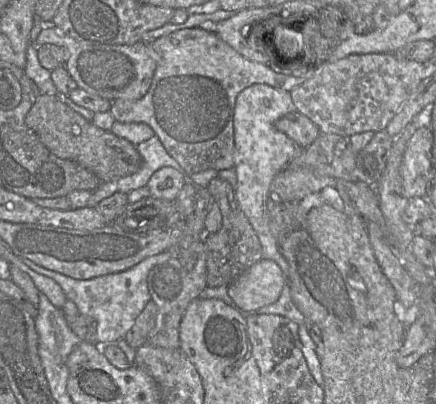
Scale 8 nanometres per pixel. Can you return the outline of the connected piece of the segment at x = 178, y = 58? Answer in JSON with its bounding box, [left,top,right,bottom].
[109,28,313,174]

